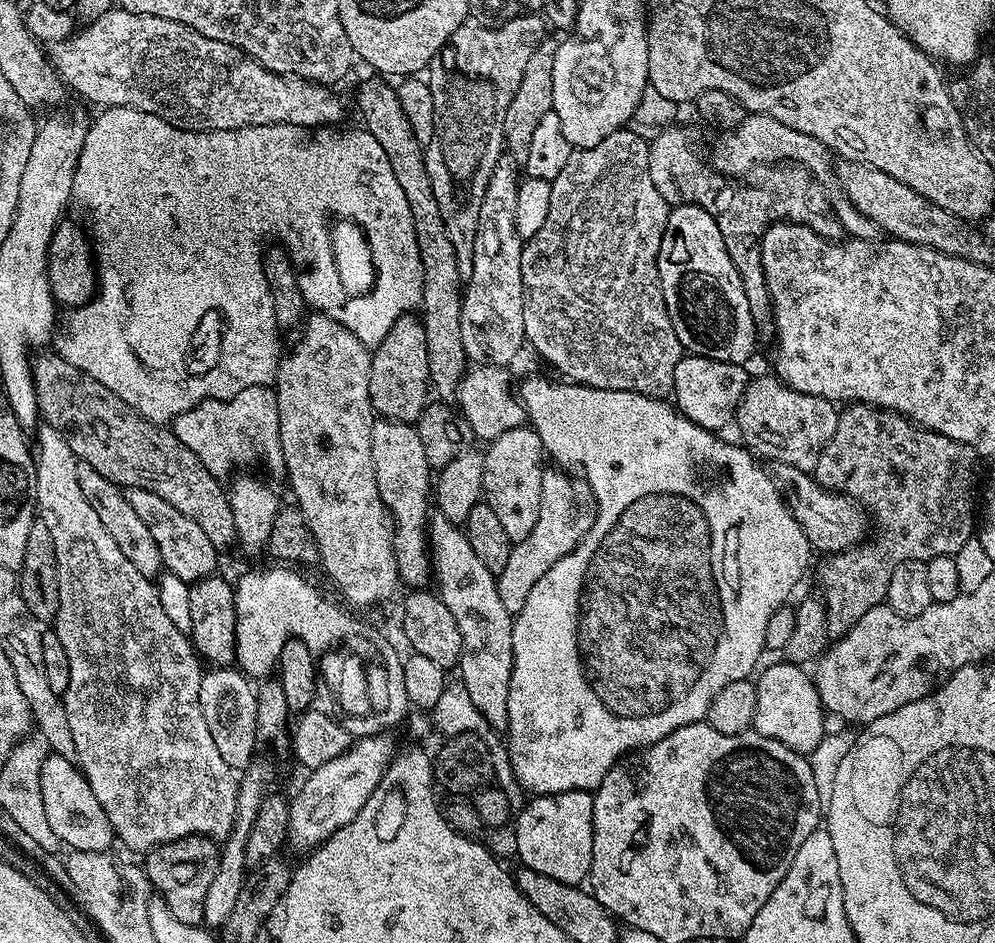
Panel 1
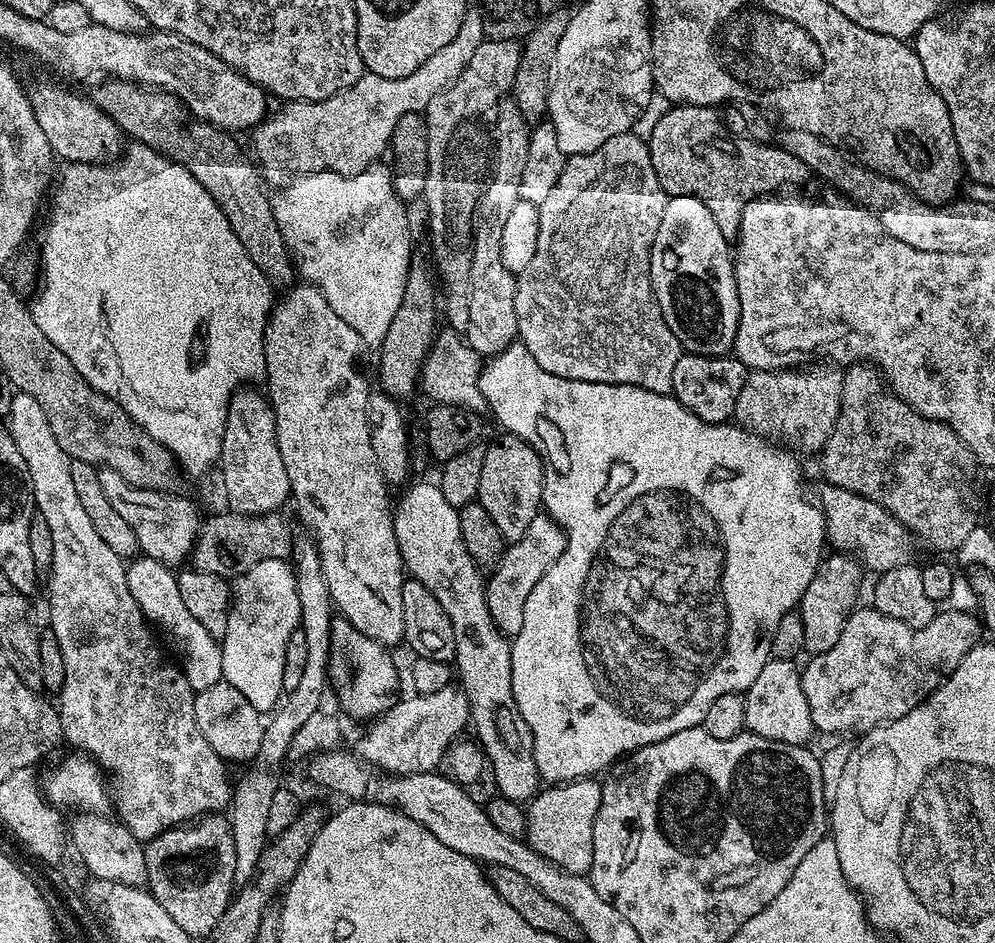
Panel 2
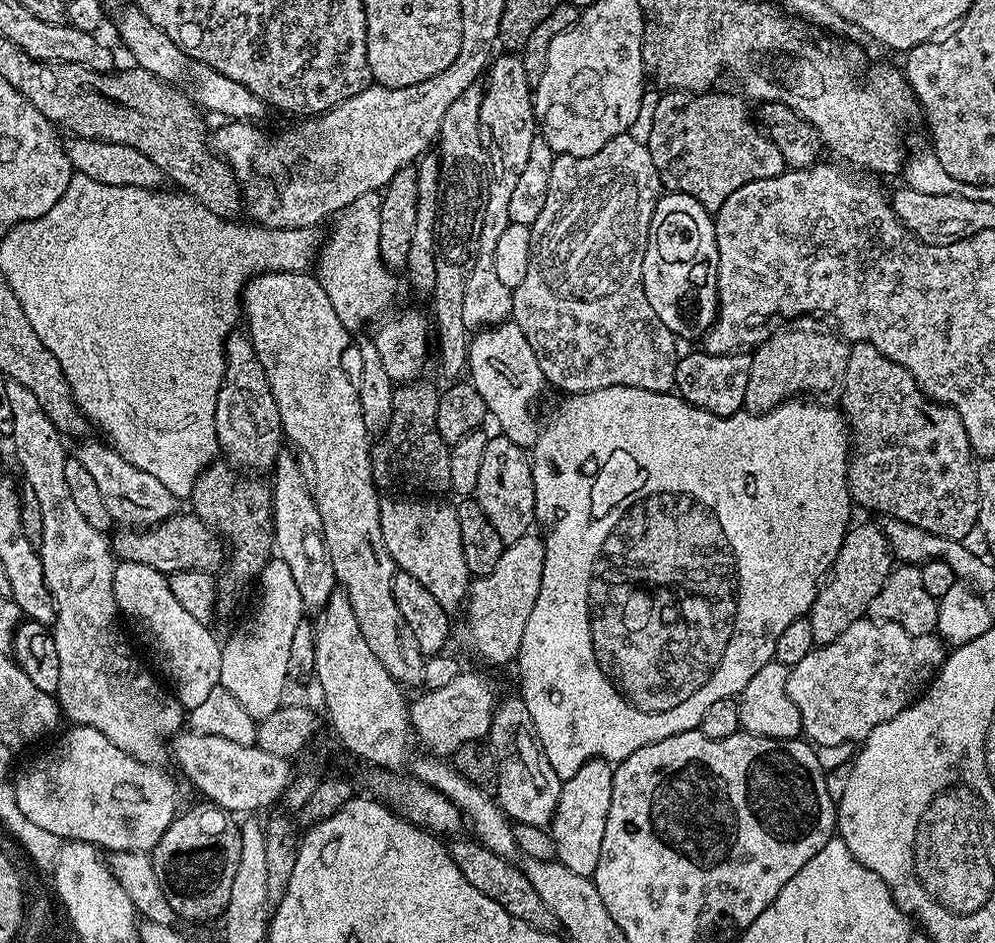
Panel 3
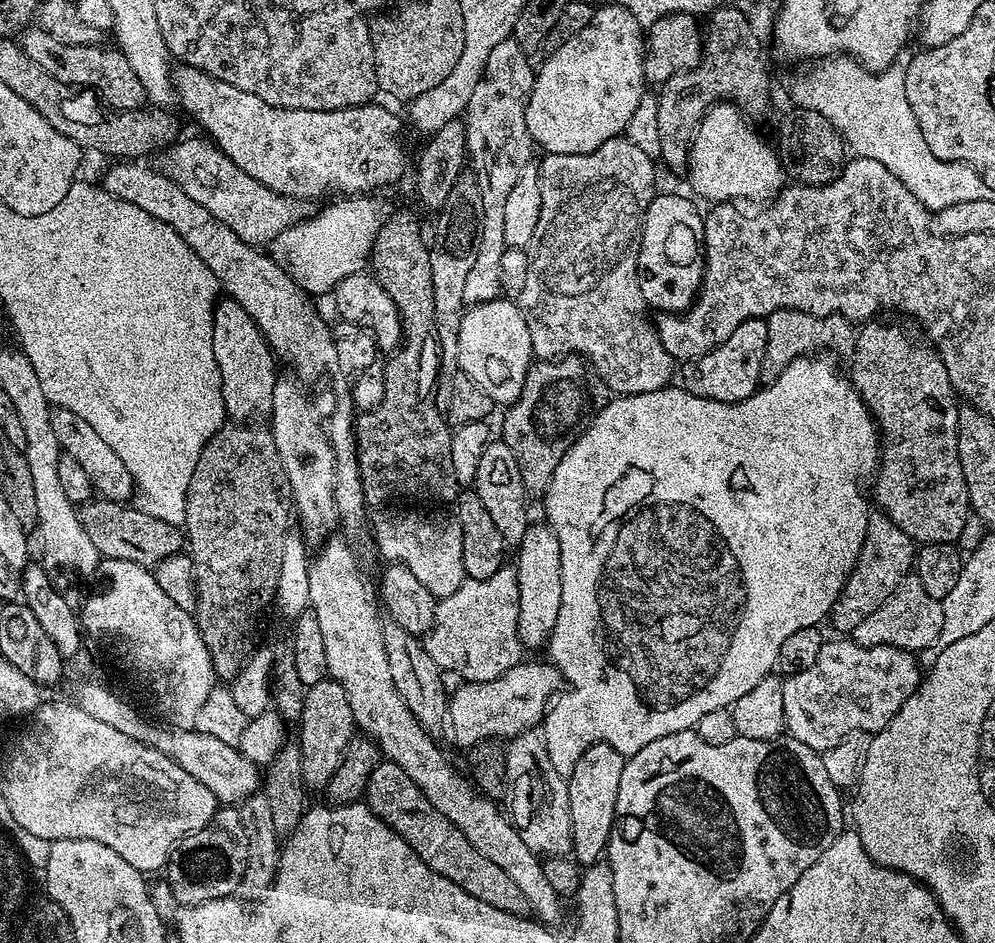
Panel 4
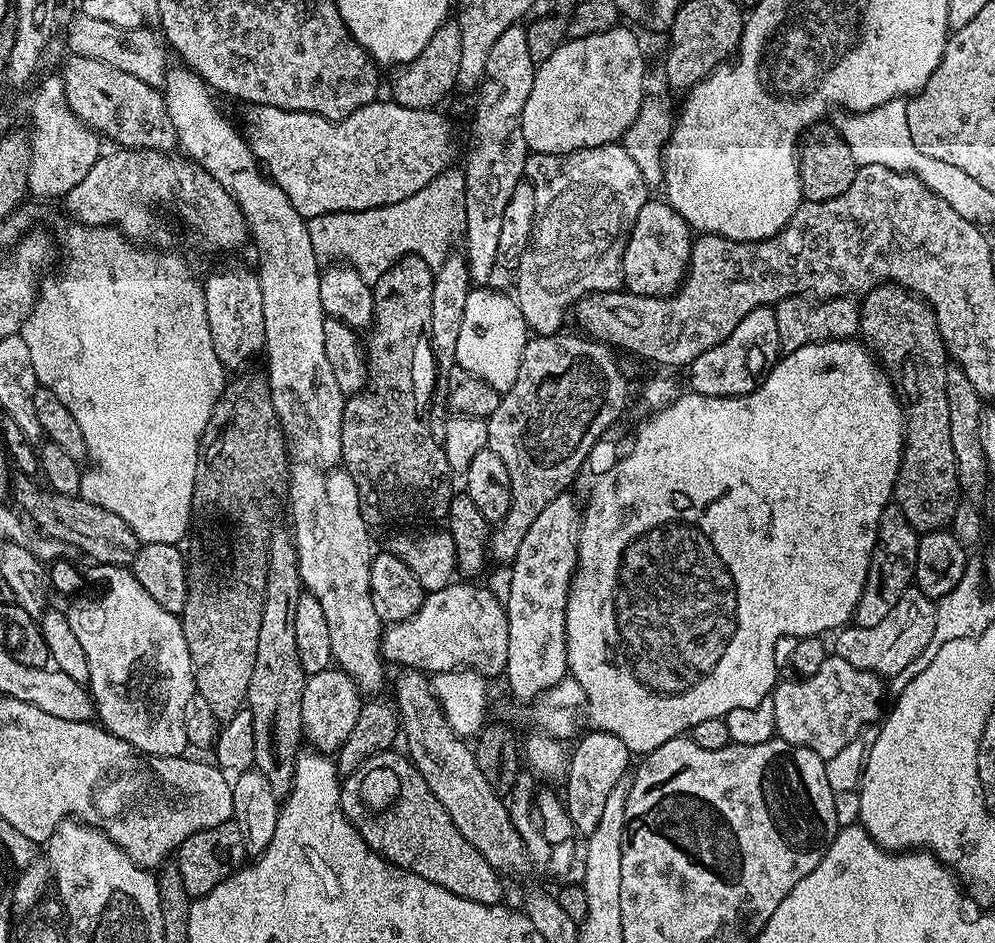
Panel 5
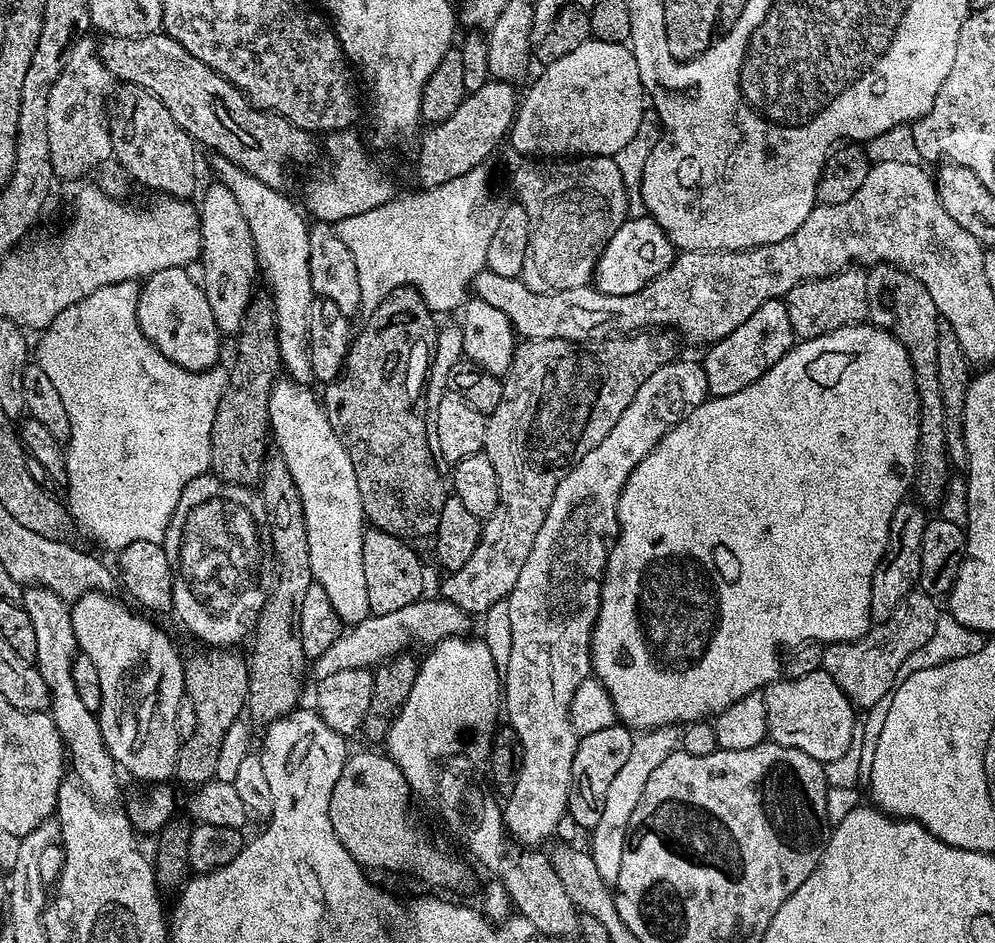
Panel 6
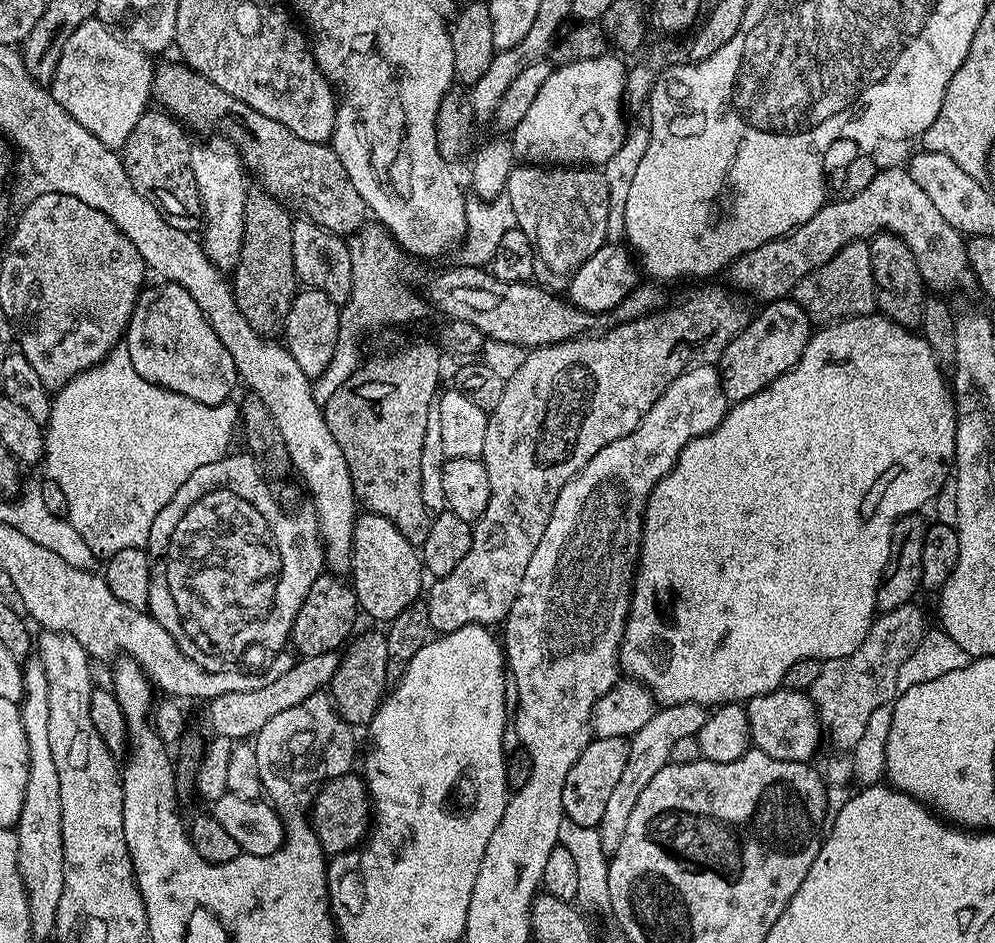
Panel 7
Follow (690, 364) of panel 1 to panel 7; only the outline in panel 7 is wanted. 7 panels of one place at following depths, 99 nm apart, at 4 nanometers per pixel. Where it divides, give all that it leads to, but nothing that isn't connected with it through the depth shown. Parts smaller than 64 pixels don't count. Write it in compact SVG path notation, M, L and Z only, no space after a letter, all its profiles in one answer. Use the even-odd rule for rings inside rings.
M795 299L774 300L763 305L760 313L749 319L748 325L735 336L720 355L718 371L722 390L729 402L745 400L758 394L783 372L789 372L802 358L808 341L814 335L814 325Z

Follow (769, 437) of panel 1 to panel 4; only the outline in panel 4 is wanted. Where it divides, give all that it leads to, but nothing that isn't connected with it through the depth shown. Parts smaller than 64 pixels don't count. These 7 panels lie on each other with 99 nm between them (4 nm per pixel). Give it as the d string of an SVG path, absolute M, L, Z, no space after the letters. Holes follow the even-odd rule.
M779 308L766 317L768 337L766 338L766 358L762 358L761 381L771 382L782 374L799 356L809 354L832 354L844 352L850 354L856 345L857 329L853 321L845 316L815 316L809 312L799 312L793 308Z

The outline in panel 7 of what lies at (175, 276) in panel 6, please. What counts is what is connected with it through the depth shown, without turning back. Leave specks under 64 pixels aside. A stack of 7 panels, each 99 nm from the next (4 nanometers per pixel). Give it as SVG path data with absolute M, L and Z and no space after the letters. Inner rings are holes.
M160 282L157 288L145 287L136 299L132 316L128 319L128 331L122 337L134 370L138 370L141 378L151 384L159 384L186 398L194 398L194 402L221 403L222 349L215 339L207 335L196 340L196 324L204 323L204 312L182 286Z

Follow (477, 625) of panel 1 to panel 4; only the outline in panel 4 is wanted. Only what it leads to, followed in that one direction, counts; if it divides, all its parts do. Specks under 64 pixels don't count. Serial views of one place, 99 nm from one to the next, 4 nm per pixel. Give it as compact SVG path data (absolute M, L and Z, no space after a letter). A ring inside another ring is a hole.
M381 506L371 513L370 528L376 539L376 548L385 556L388 564L401 564L430 590L437 598L454 594L466 579L462 566L462 526L458 526L455 515L443 516L440 510L417 510L412 506ZM532 730L511 737L504 748L504 757L508 779L506 812L522 842L526 842L532 852L545 857L567 857L572 850L568 781L554 770L554 762L550 762L550 754L546 754L543 739Z

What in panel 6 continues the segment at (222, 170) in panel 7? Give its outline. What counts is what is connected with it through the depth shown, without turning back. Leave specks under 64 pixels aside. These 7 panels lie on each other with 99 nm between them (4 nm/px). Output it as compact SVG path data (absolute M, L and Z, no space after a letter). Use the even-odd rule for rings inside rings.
M213 182L198 200L200 218L200 258L199 267L204 267L202 287L210 302L210 310L214 310L214 322L221 333L239 333L248 303L252 301L256 280L258 284L258 265L254 238L250 234L250 226L242 214L242 206L238 206L238 198L230 194L230 190L219 182Z

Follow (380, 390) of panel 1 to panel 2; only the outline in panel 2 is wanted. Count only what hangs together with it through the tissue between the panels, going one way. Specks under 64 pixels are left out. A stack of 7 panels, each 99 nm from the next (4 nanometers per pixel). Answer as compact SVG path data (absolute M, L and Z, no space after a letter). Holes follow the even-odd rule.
M420 254L413 255L412 268L408 271L408 277L406 278L406 290L402 298L402 306L398 306L398 314L394 314L394 319L390 321L390 330L386 330L386 338L380 343L378 349L378 355L380 355L379 387L386 395L393 398L408 396L412 391L417 391L420 382L420 368L424 364L424 359L428 356L428 347L432 344L432 337L438 331L438 323L436 324L436 316L438 320L438 288L434 283L429 261L425 260L420 257Z

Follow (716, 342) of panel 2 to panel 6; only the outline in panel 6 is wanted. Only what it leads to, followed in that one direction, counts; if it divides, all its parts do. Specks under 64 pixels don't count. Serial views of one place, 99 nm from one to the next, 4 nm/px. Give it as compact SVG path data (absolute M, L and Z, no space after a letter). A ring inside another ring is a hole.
M647 214L633 215L610 238L608 245L596 263L594 286L602 294L634 294L642 290L658 274L662 274L676 259L678 252L670 238L658 226L658 222Z

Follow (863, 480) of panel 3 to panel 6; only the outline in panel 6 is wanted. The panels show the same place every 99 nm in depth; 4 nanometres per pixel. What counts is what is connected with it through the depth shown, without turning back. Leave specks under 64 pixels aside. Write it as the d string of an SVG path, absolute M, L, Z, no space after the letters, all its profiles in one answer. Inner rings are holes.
M873 264L867 269L867 274L868 320L891 336L896 336L898 342L902 342L902 346L908 351L912 363L916 392L920 395L920 447L914 492L921 496L919 499L925 505L936 506L944 497L950 477L950 461L944 433L944 407L942 394L938 390L938 330L941 321L934 306L934 298L930 298L930 290L926 290L926 286L909 272L903 272L894 264Z

